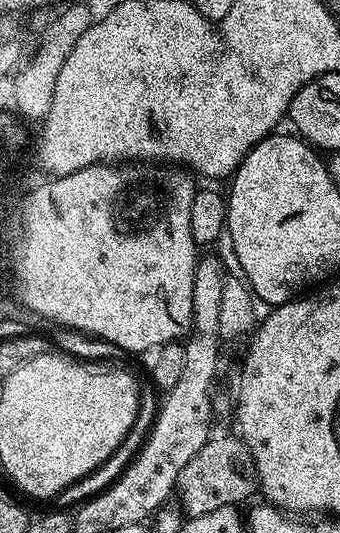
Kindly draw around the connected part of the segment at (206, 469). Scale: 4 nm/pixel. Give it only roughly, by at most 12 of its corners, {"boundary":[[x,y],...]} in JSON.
{"boundary":[[236,434],[206,441],[177,479],[185,517],[257,495]]}

